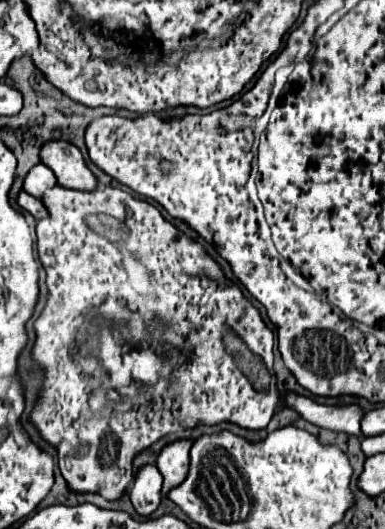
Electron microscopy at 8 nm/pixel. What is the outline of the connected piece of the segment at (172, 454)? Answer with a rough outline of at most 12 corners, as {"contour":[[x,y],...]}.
{"contour":[[170,443],[156,467],[164,497],[186,479],[192,443]]}

